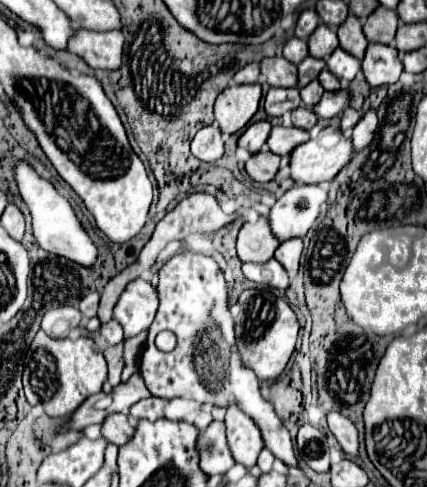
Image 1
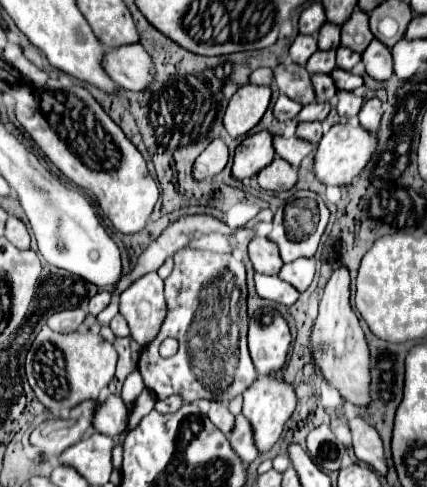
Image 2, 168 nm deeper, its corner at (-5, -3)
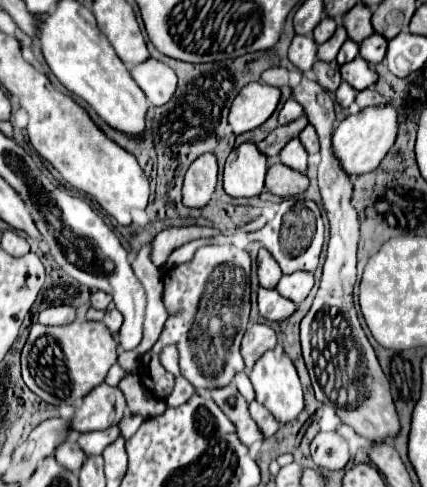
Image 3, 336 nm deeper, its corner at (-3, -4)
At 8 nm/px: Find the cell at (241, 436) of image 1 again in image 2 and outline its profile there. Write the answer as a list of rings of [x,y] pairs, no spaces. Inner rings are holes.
[[[259,375],[259,379],[243,393],[243,411],[241,413],[251,423],[255,447],[259,449],[259,453],[267,453],[277,443],[285,421],[289,419],[289,415],[295,409],[295,403],[297,403],[297,397],[295,397],[293,387],[279,381],[277,377],[267,377],[267,375]]]

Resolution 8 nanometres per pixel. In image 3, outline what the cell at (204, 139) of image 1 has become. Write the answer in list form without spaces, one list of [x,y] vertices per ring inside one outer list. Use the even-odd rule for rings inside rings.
[[[213,154],[199,156],[187,170],[183,182],[183,204],[187,208],[205,208],[213,198],[217,184],[217,158]]]

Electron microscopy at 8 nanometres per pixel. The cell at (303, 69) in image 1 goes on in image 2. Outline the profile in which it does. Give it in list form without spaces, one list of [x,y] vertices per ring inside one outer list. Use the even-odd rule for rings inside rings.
[[[315,51],[311,59],[307,61],[307,71],[313,73],[325,73],[329,75],[335,69],[335,51]]]

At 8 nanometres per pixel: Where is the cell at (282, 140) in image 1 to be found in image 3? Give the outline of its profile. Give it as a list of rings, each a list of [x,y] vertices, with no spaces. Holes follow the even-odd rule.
[[[293,138],[293,140],[281,150],[279,160],[281,160],[285,166],[297,170],[297,172],[305,172],[305,170],[307,170],[307,150],[303,148],[303,144],[301,144],[299,138]]]

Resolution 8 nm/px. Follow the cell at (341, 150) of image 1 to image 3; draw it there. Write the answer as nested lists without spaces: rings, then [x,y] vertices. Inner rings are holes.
[[[381,104],[381,106],[369,106],[357,114],[347,116],[333,132],[333,152],[341,160],[341,166],[347,174],[359,176],[375,170],[385,154],[395,144],[399,132],[399,110],[393,104]]]

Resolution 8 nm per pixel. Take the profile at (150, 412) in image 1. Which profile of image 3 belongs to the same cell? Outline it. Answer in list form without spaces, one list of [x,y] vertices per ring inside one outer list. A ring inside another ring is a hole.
[[[177,374],[177,376],[175,376],[175,388],[173,388],[173,392],[169,394],[169,398],[167,398],[165,402],[167,402],[167,406],[181,406],[181,404],[185,404],[193,394],[195,394],[193,384],[189,384],[189,380],[185,380],[181,374]]]

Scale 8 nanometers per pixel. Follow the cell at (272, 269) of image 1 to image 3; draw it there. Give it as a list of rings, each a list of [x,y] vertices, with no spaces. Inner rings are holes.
[[[261,288],[257,302],[259,302],[259,314],[269,322],[283,322],[295,312],[295,304],[279,296],[277,290]]]

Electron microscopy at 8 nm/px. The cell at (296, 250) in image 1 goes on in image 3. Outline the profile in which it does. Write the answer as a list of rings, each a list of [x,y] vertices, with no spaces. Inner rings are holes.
[[[309,272],[287,274],[277,284],[277,292],[295,304],[301,304],[311,292],[311,288],[313,288],[313,274]]]

